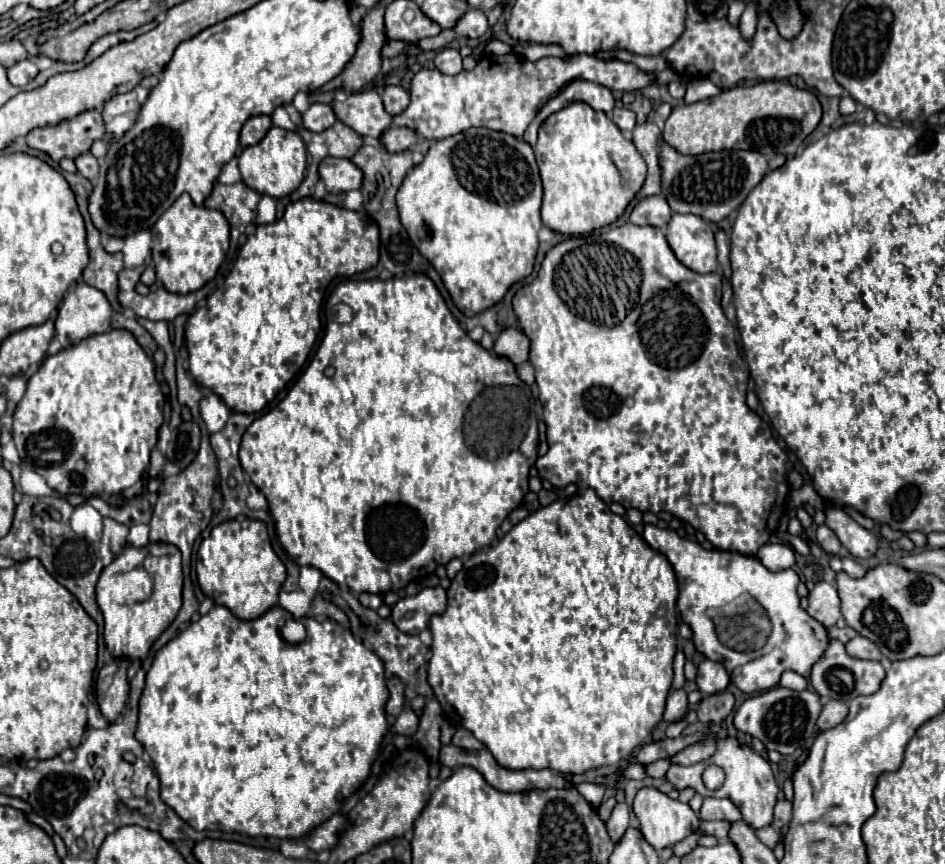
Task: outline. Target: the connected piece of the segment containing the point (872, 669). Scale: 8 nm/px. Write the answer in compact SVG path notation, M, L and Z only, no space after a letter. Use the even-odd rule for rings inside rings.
M831 642L825 654L813 664L811 670L811 686L821 698L829 700L841 700L841 702L851 702L853 698L861 694L875 694L885 678L885 670L881 662L871 662L871 660L857 660L849 658L845 654L845 646L841 642Z

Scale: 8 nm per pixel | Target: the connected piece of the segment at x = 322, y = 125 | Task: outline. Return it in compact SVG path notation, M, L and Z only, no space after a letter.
M311 104L307 112L303 112L303 126L313 132L321 132L337 120L331 104Z

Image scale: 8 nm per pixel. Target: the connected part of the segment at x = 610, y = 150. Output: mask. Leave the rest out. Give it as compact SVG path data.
M573 102L541 124L535 158L543 180L543 224L565 236L589 234L619 220L647 174L633 142L623 138L605 112L593 110L585 102Z

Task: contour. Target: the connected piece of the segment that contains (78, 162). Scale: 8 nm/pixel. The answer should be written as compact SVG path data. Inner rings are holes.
M91 152L77 156L77 158L75 158L75 166L77 166L79 174L85 176L85 178L89 178L89 180L93 180L93 178L97 176L97 170L99 170L97 160L95 160L95 156L93 156Z

